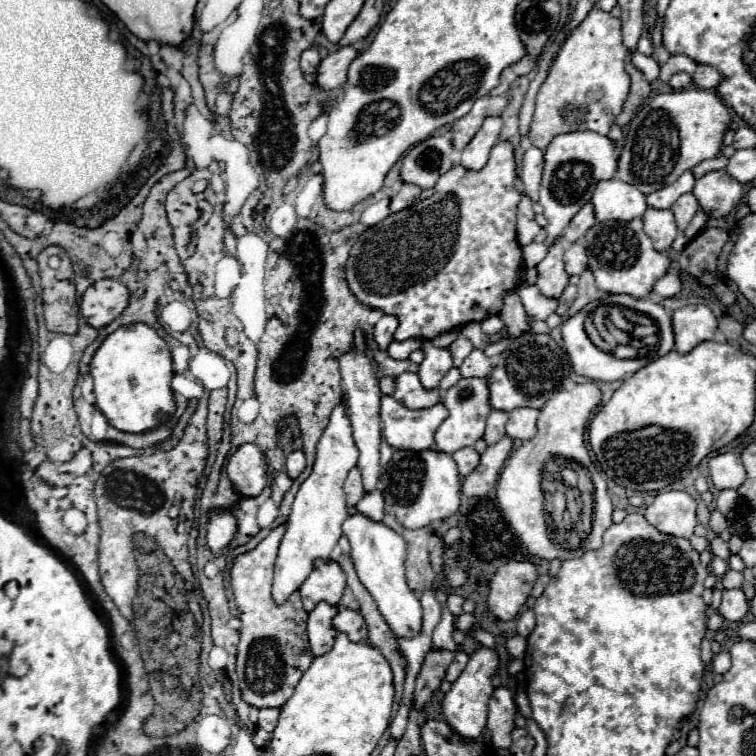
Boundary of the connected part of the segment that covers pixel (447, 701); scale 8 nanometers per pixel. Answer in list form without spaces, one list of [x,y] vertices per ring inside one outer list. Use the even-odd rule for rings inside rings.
[[[479,647],[465,671],[459,675],[459,679],[451,685],[451,689],[445,693],[443,701],[441,701],[441,711],[443,711],[443,717],[445,721],[451,725],[451,729],[467,739],[467,741],[475,741],[481,737],[483,729],[485,729],[485,723],[487,723],[487,701],[489,701],[489,693],[493,693],[493,685],[491,685],[491,673],[497,671],[497,653],[493,649],[487,649],[487,647]]]

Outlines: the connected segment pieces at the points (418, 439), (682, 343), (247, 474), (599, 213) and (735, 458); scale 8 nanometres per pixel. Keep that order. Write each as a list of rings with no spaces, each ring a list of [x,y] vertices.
[[[381,397],[379,415],[383,437],[393,449],[423,451],[433,447],[433,435],[445,421],[447,409],[443,403],[425,409],[405,409],[393,397]]]
[[[685,305],[671,315],[675,351],[689,353],[701,341],[709,341],[717,329],[717,317],[705,305]]]
[[[243,443],[227,461],[227,475],[233,489],[243,497],[259,495],[267,485],[263,451],[255,443]]]
[[[615,177],[597,183],[591,203],[597,221],[631,221],[633,217],[643,217],[647,209],[645,195],[631,183]]]
[[[733,451],[711,457],[707,467],[709,467],[711,481],[719,491],[737,489],[737,485],[741,485],[741,481],[745,481],[745,467],[741,465],[739,455],[735,455]]]

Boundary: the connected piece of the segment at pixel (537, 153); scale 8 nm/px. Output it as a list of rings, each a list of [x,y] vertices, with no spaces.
[[[529,147],[523,155],[523,167],[521,167],[521,181],[525,185],[525,195],[531,201],[539,199],[539,185],[541,185],[541,173],[543,173],[543,151],[537,147]]]

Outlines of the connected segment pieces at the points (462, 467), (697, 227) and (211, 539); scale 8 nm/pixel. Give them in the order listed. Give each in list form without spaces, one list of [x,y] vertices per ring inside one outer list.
[[[465,447],[465,449],[455,451],[453,459],[455,459],[457,467],[459,467],[459,475],[461,477],[467,477],[479,465],[479,455],[475,453],[473,447]]]
[[[697,213],[695,217],[693,217],[693,221],[691,221],[691,225],[683,231],[683,235],[687,237],[687,239],[693,239],[699,231],[703,231],[705,229],[705,225],[707,225],[707,217],[705,217],[705,213]]]
[[[217,509],[209,513],[207,525],[207,545],[215,557],[221,557],[223,549],[237,535],[237,519],[231,509]]]

